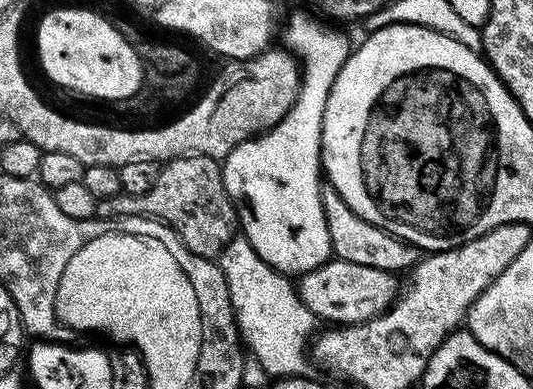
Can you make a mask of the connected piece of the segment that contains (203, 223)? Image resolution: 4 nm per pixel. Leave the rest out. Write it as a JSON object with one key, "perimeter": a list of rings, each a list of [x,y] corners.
{"perimeter":[[[176,157],[165,162],[158,170],[156,183],[152,183],[146,194],[121,192],[112,199],[100,199],[96,203],[96,214],[103,221],[128,215],[153,217],[174,229],[188,251],[211,259],[221,257],[224,247],[240,229],[234,200],[228,195],[222,178],[222,165],[212,157]]]}

